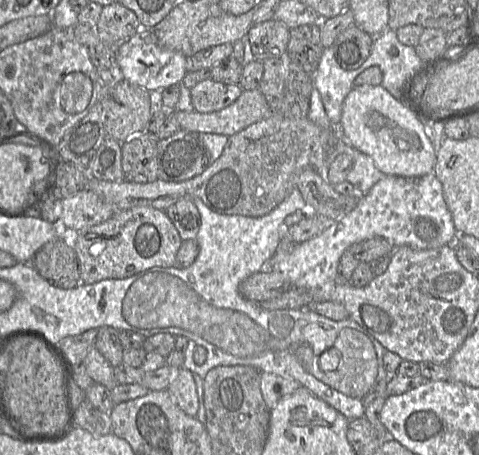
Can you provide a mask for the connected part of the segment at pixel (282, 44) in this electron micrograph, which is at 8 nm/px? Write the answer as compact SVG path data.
M272 18L251 27L246 34L254 59L264 61L287 52L290 29Z

